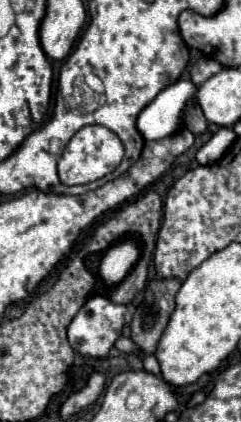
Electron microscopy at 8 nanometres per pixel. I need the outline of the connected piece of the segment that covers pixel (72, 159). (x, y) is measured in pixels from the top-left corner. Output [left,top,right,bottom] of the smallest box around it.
[58,125,125,185]

